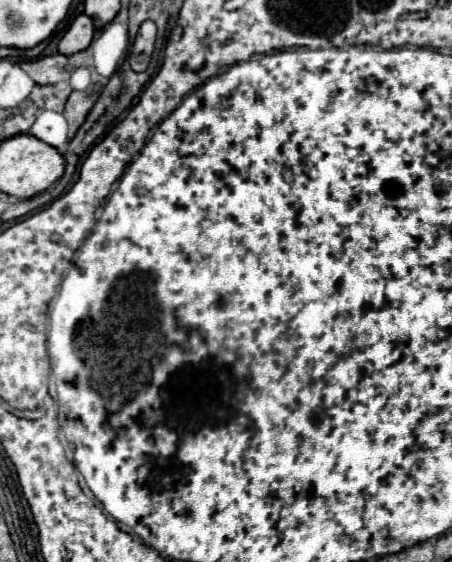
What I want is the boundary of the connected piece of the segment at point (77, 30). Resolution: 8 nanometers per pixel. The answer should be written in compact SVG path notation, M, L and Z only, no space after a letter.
M77 15L67 33L59 41L59 53L63 55L73 55L89 47L91 39L95 35L95 25L87 15Z

